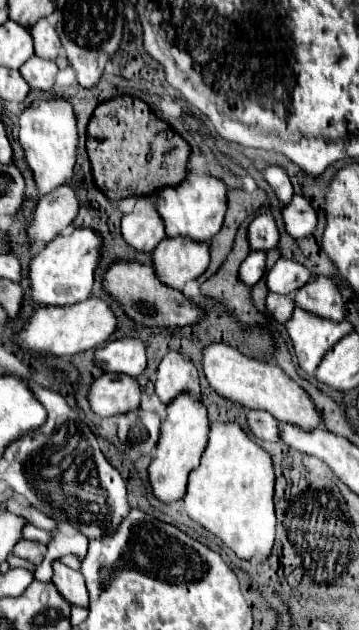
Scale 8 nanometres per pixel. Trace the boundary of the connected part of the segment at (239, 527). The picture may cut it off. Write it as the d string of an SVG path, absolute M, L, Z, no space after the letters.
M218 421L210 429L208 447L202 453L200 465L190 473L184 495L186 511L192 521L220 537L238 557L250 559L256 553L268 557L274 545L276 525L274 483L272 457L236 421Z

